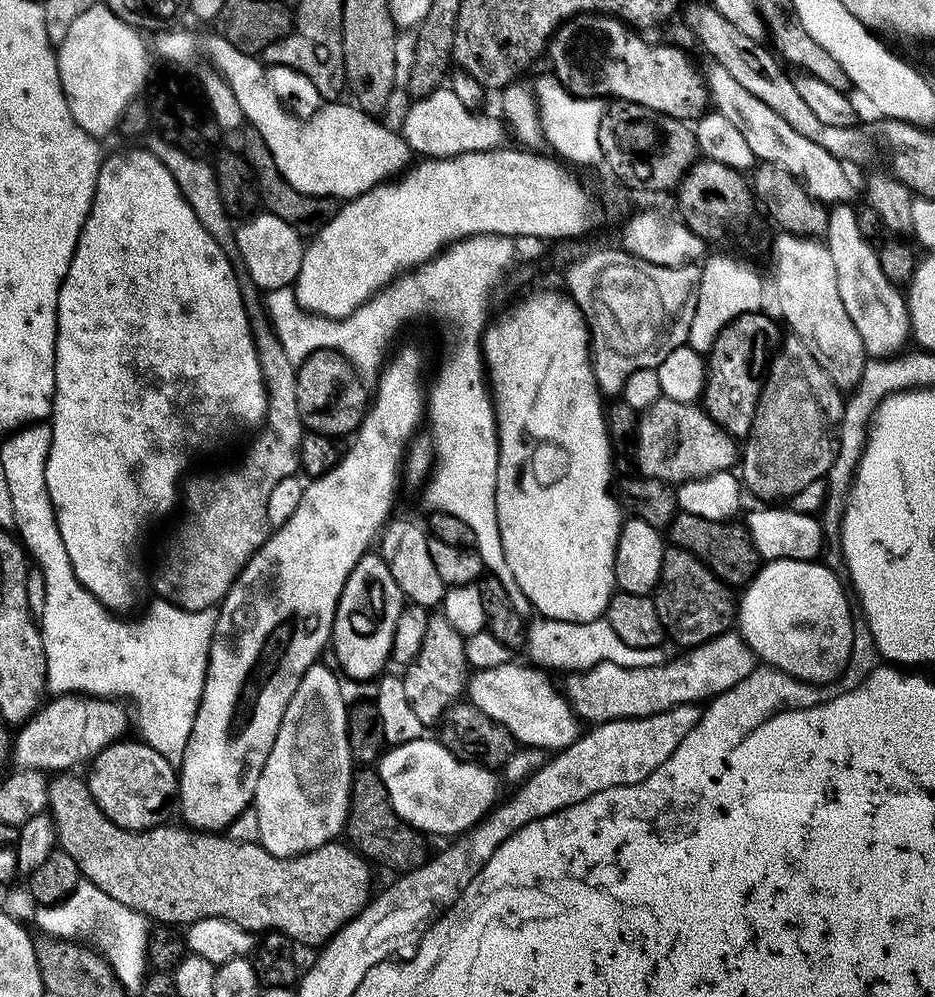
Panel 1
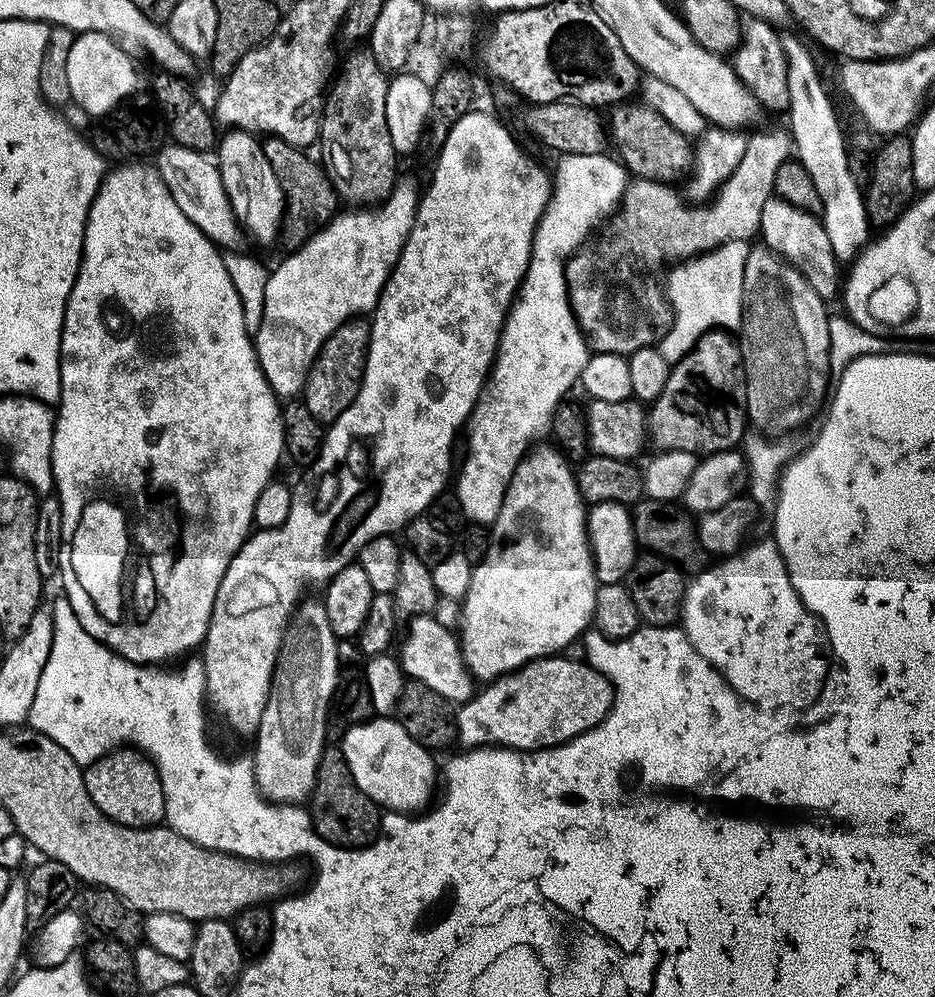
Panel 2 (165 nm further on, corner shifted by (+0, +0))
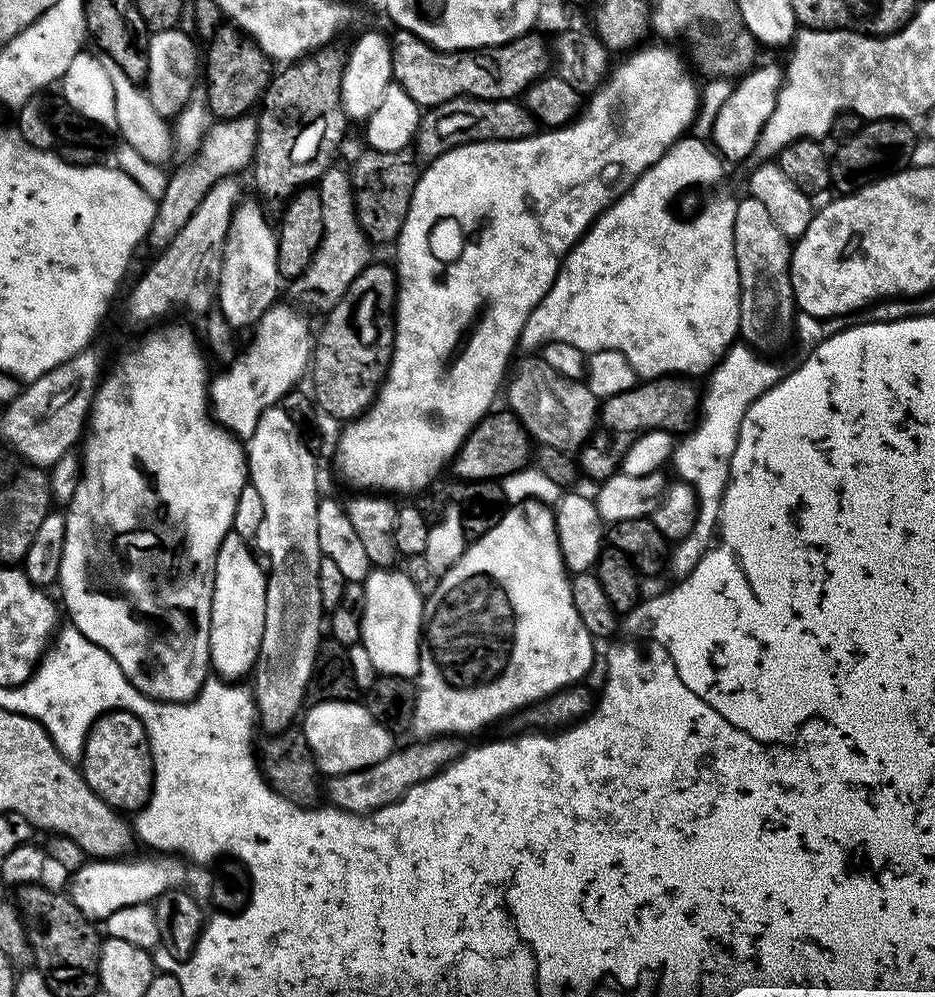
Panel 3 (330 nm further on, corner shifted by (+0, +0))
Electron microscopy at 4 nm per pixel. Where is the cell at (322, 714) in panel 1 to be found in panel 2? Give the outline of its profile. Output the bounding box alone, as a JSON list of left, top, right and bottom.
[252,599,340,803]

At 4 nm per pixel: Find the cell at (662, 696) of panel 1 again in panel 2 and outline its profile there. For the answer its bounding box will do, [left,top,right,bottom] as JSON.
[454,654,612,752]

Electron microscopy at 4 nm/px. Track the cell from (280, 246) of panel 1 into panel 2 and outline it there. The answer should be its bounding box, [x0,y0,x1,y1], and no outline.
[154,142,238,250]

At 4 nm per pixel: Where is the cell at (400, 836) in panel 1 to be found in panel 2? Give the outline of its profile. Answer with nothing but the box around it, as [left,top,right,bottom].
[310,746,381,846]

